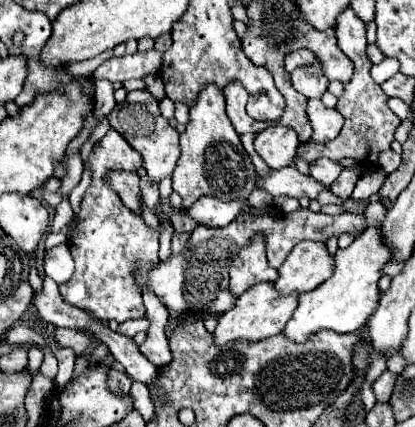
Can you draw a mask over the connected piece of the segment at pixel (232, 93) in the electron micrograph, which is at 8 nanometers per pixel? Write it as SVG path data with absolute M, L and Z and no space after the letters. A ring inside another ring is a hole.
M234 81L234 85L226 85L226 89L222 91L224 99L226 99L226 113L234 125L234 129L238 131L238 135L242 133L260 133L268 127L266 121L254 121L248 117L246 113L246 89L242 89L242 85L238 85Z

